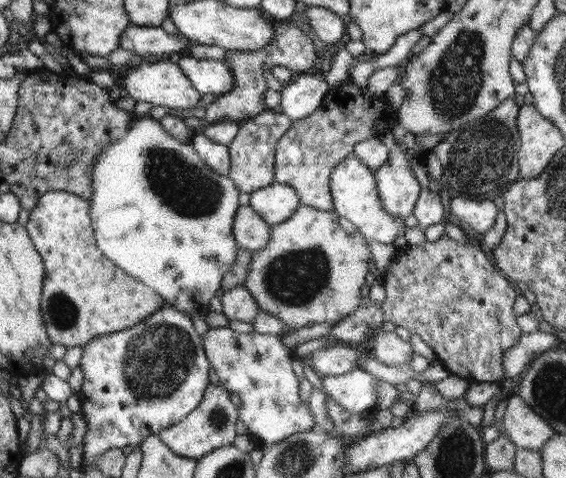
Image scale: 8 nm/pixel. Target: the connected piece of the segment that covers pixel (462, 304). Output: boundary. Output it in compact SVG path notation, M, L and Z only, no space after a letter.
M444 234L434 242L426 240L420 245L398 248L392 257L389 271L385 274L384 287L386 299L382 303L375 304L369 296L361 297L357 311L338 321L330 332L330 338L334 342L354 347L364 346L374 329L389 324L392 328L406 328L413 338L432 347L437 361L453 375L470 383L495 383L504 378L504 353L515 347L523 335L513 311L518 290L515 283L494 264L479 240L462 244Z

